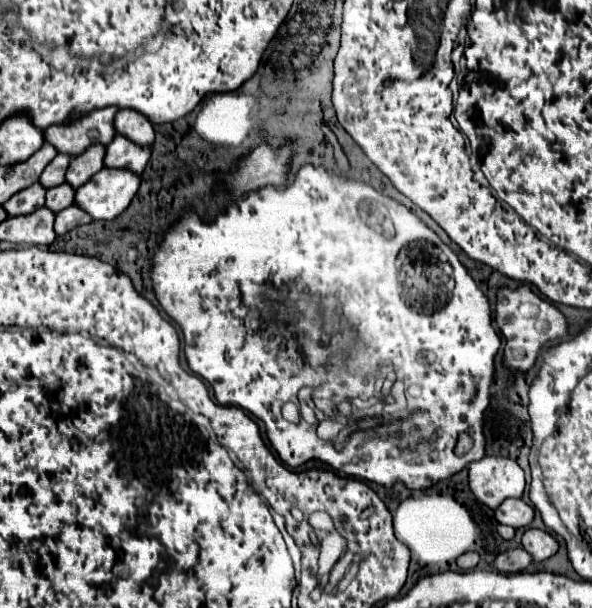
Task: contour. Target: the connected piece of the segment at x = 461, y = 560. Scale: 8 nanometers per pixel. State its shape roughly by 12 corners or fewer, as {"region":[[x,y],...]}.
{"region":[[476,551],[458,557],[460,569],[474,569],[480,561]]}

